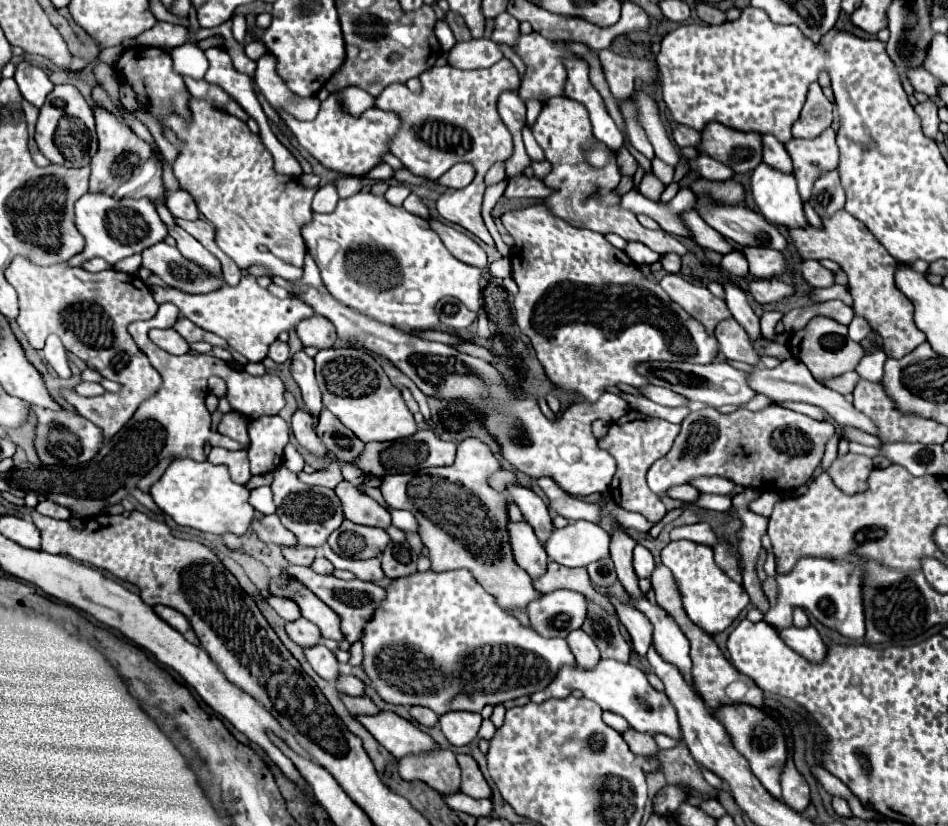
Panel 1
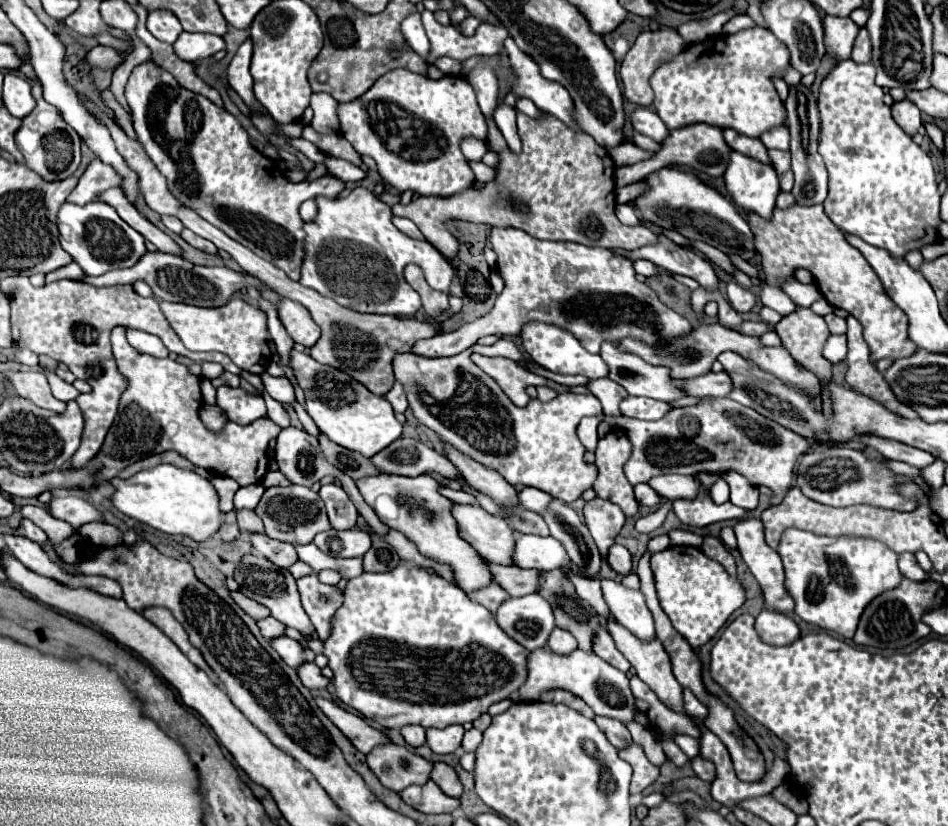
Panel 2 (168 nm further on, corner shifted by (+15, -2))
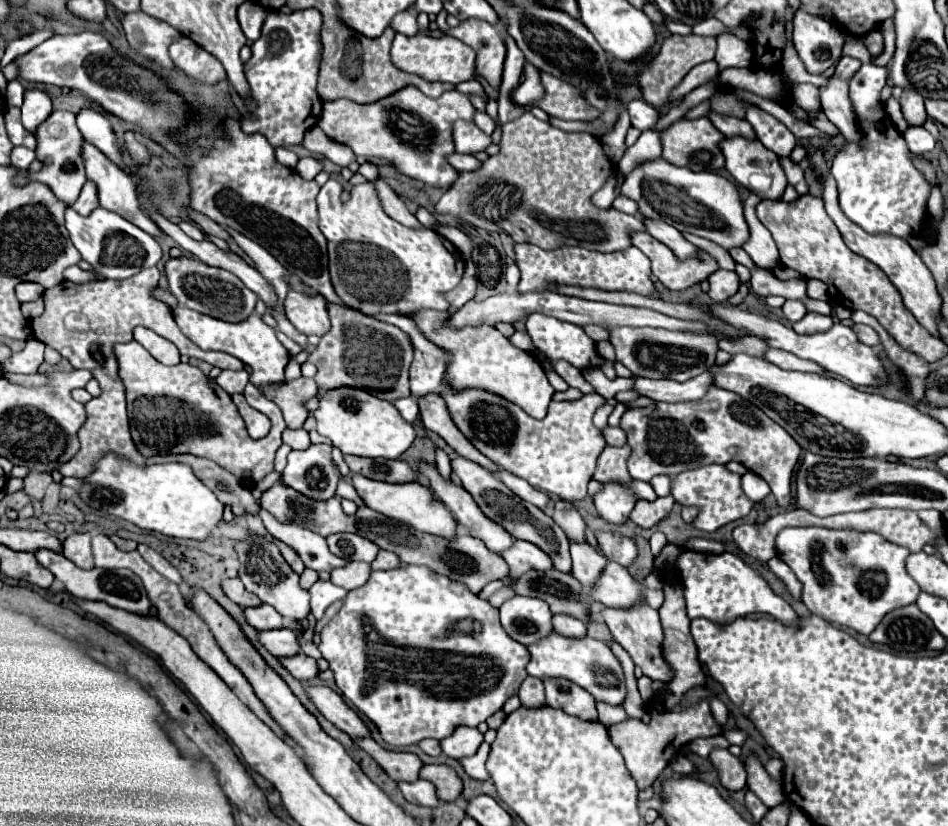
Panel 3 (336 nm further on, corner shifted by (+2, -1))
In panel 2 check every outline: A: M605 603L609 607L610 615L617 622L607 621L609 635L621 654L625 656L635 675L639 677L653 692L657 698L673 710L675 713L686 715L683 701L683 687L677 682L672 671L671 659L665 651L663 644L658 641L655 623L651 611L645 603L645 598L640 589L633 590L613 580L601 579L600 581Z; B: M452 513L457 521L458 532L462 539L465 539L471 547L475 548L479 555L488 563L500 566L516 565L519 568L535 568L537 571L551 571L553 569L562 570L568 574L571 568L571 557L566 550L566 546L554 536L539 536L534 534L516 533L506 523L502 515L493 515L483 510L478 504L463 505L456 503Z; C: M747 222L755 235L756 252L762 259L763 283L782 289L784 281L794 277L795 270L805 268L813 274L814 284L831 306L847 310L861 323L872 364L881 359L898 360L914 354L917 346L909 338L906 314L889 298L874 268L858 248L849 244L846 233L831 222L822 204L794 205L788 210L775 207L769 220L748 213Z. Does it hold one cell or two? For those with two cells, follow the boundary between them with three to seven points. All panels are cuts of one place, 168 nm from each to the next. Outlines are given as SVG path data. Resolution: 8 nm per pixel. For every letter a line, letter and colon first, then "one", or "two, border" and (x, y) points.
A: two, border (616, 622), (621, 623), (643, 641), (656, 639)
B: two, border (516, 533), (512, 556), (514, 564)
C: one

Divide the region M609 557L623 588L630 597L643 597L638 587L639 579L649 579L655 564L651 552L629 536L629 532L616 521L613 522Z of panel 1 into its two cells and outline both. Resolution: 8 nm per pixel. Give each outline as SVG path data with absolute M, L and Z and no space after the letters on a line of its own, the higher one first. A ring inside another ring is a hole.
M616 521L613 522L609 557L617 572L617 579L620 580L623 588L630 597L643 597L638 587L638 576L633 568L633 550L637 542L629 536L629 532Z
M637 543L633 550L633 568L638 578L649 579L656 566L651 552L645 546Z

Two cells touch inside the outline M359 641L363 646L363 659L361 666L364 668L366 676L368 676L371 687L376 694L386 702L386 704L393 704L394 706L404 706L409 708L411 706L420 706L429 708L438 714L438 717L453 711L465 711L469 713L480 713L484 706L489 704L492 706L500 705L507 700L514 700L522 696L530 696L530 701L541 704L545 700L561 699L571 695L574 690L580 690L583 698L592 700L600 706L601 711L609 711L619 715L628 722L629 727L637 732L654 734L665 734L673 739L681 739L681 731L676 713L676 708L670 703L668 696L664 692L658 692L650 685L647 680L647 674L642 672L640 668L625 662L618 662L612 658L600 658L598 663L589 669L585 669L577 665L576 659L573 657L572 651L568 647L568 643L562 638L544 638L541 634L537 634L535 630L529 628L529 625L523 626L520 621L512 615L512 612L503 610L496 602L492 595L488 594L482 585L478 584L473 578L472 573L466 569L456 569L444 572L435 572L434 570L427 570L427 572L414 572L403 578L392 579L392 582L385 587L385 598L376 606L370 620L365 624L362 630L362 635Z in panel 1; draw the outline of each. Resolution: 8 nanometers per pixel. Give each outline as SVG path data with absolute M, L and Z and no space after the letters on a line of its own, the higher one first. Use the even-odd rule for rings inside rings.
M456 569L444 572L435 572L427 570L427 572L414 572L403 578L392 579L392 582L385 587L385 598L376 606L370 620L365 624L359 641L363 646L363 659L361 666L364 668L366 676L368 676L371 687L376 694L386 702L394 706L420 706L429 708L438 714L438 717L453 711L465 711L469 713L480 713L484 706L489 704L492 706L500 705L507 700L514 700L522 696L531 696L539 690L543 690L555 678L557 670L561 666L575 666L576 659L573 657L572 651L568 647L568 643L562 638L544 638L541 634L537 634L535 630L529 628L529 625L523 626L520 621L512 615L512 612L503 610L496 602L492 595L488 594L482 585L478 584L473 578L472 573L466 569Z
M600 658L598 663L589 669L580 665L561 666L552 682L543 690L532 694L530 701L541 704L545 700L566 698L574 690L580 690L583 698L596 702L601 711L609 711L624 718L629 727L637 732L650 735L660 733L673 739L681 739L676 708L670 703L666 693L658 692L652 687L647 680L647 674L632 664L618 662L612 658Z

